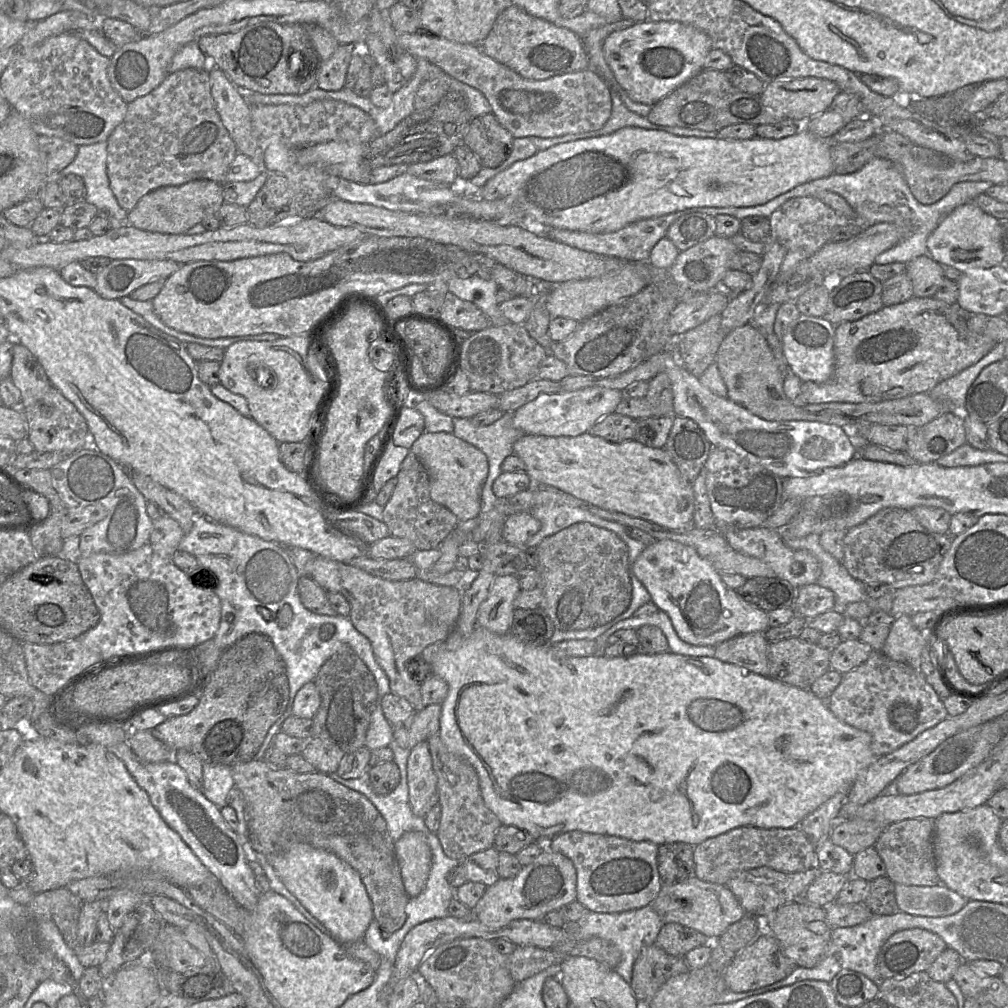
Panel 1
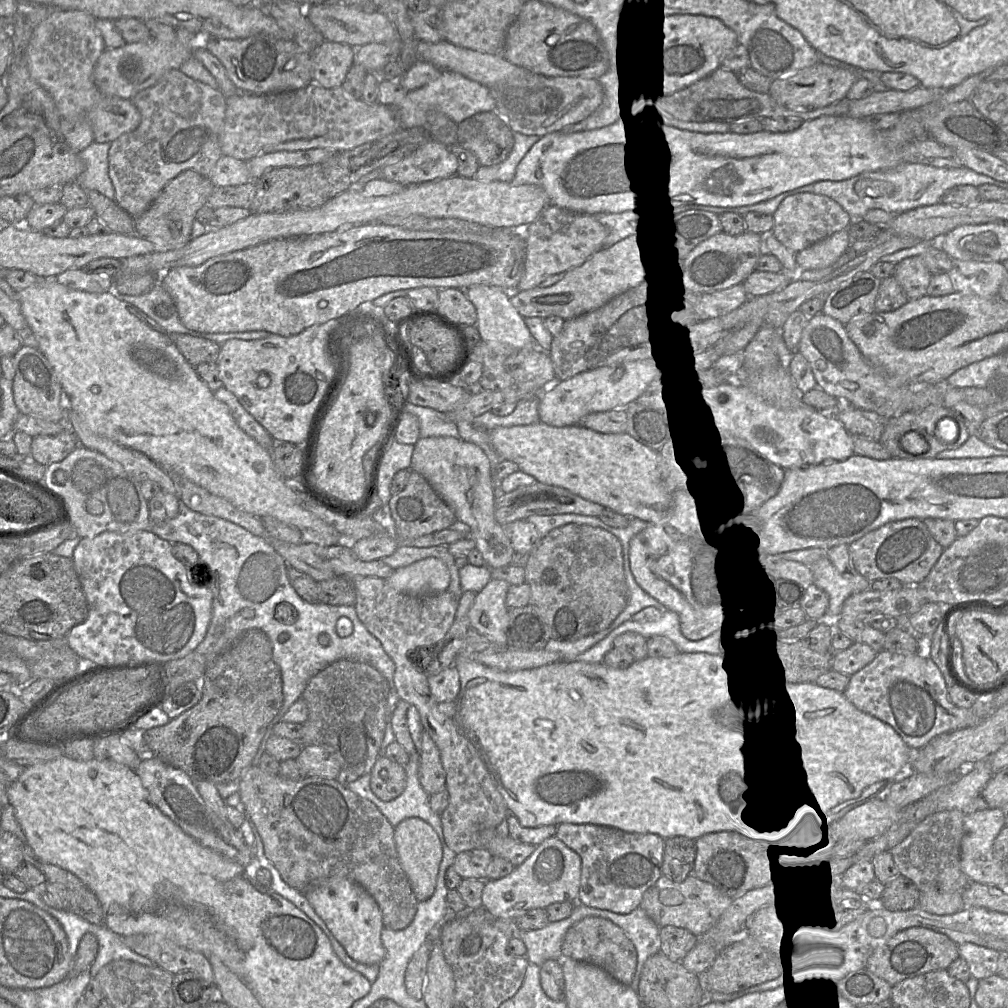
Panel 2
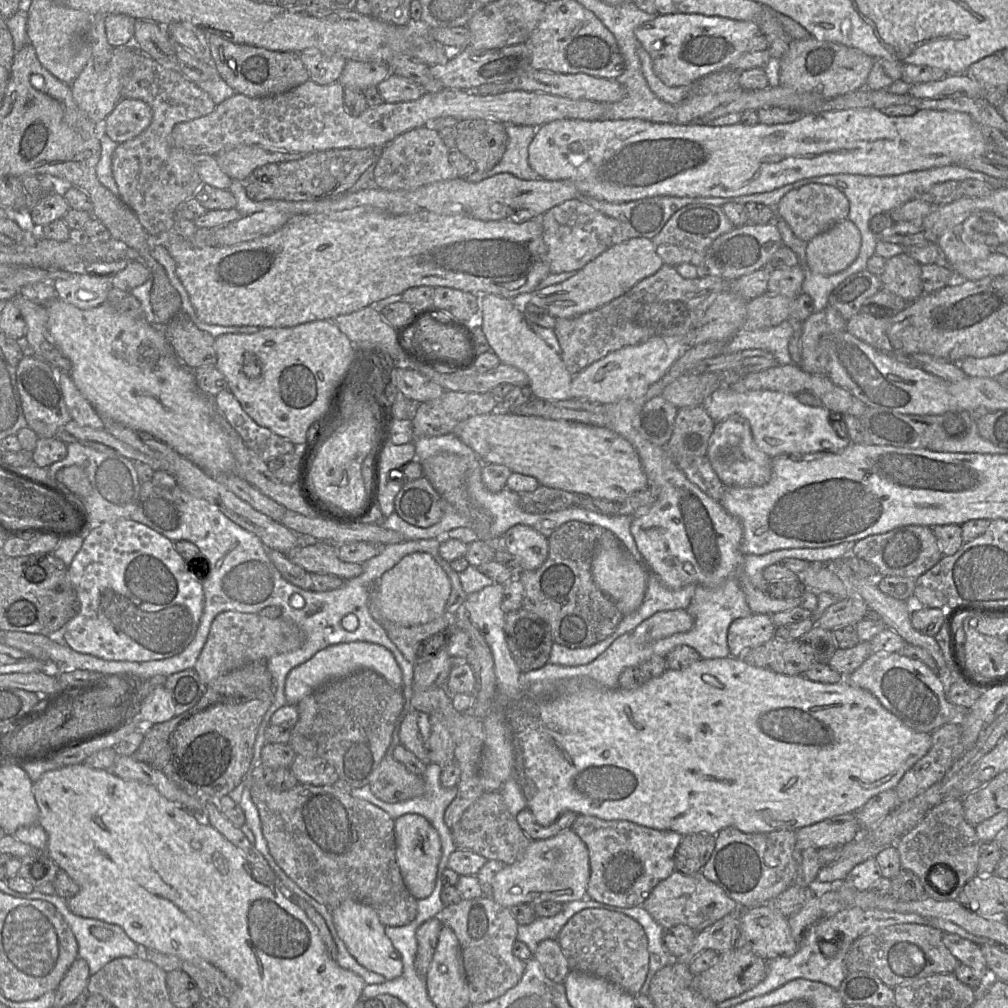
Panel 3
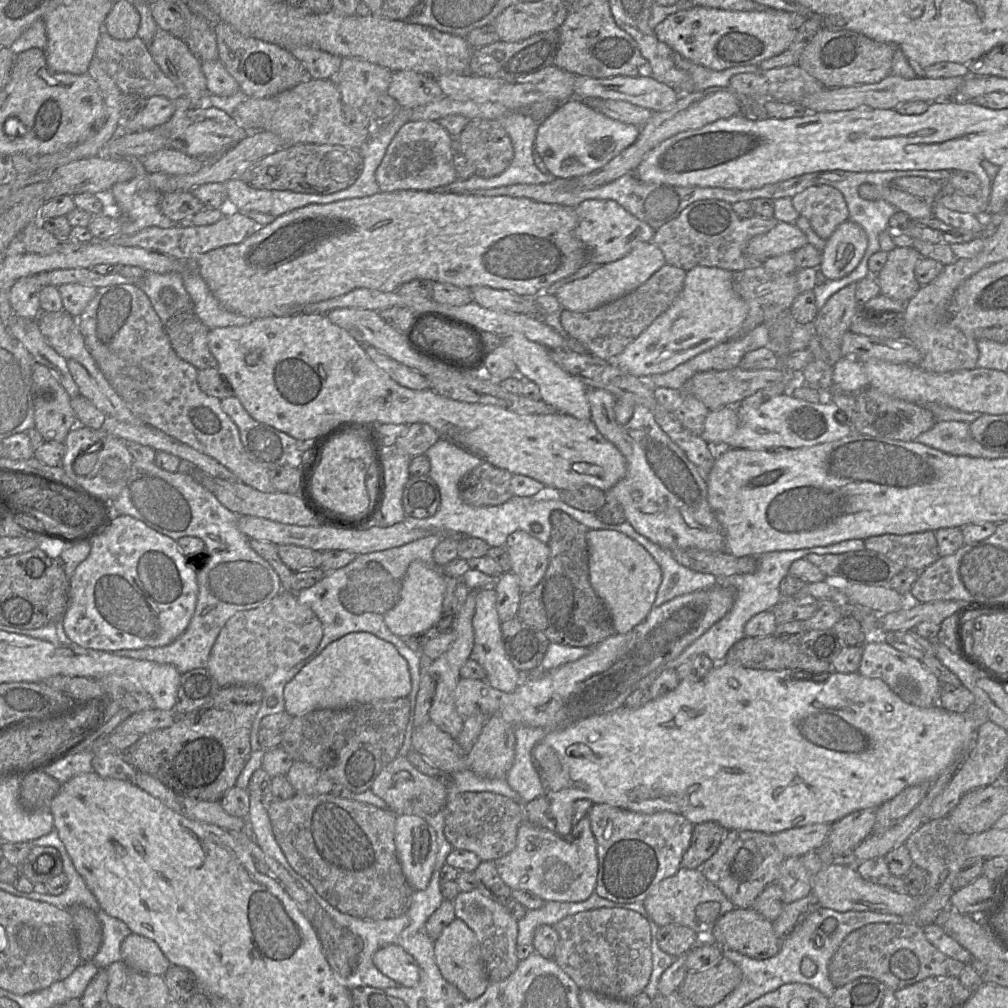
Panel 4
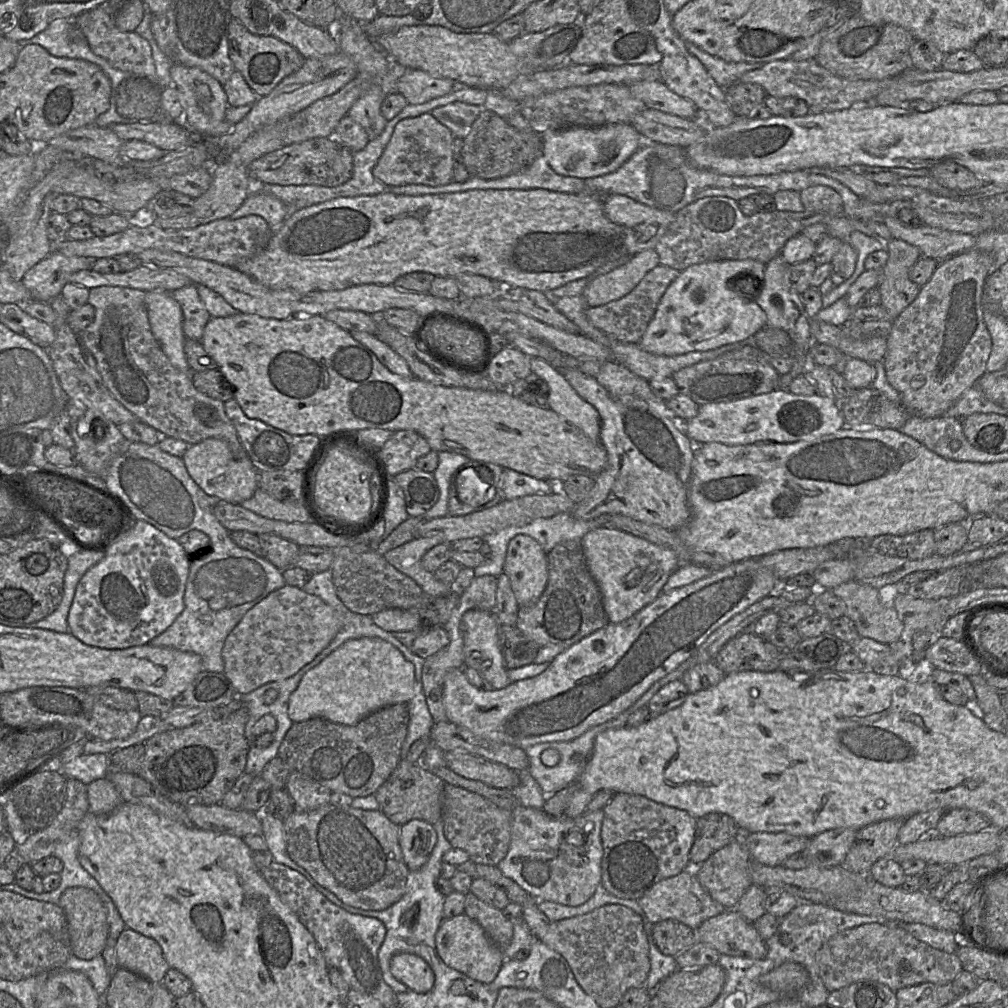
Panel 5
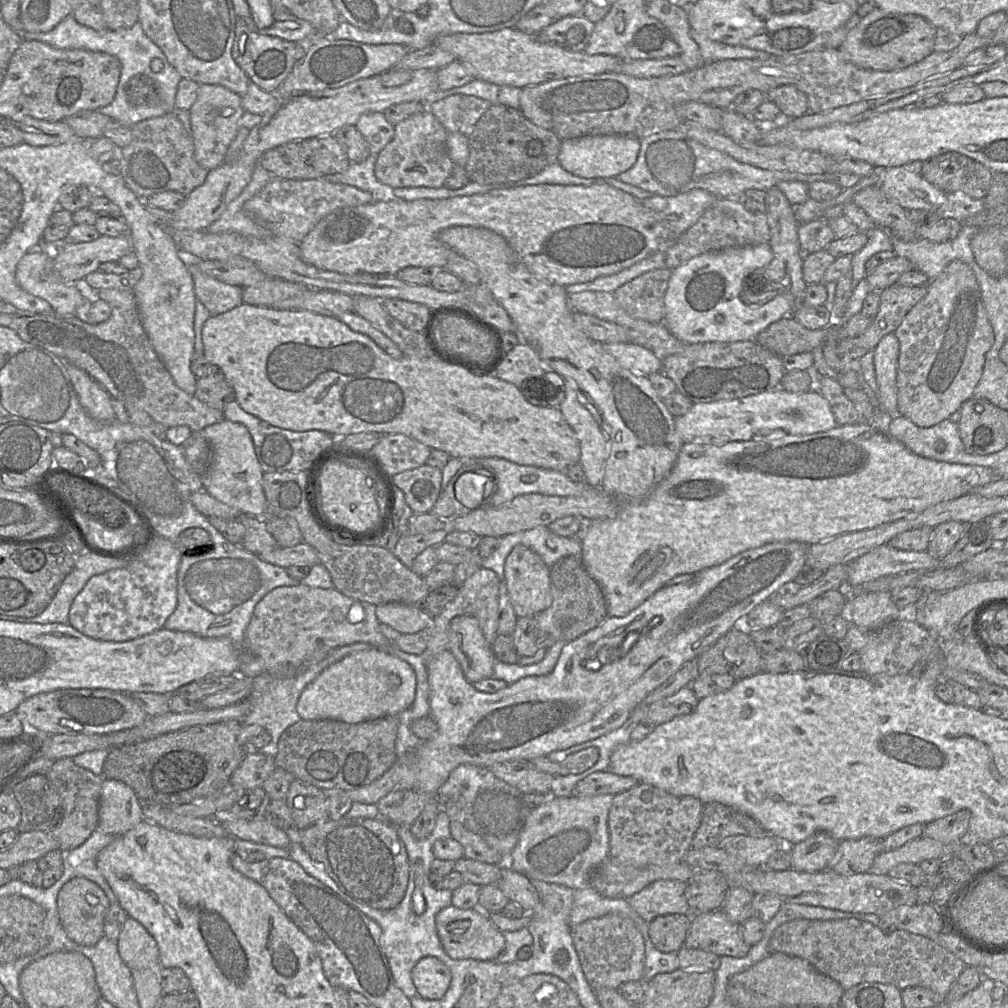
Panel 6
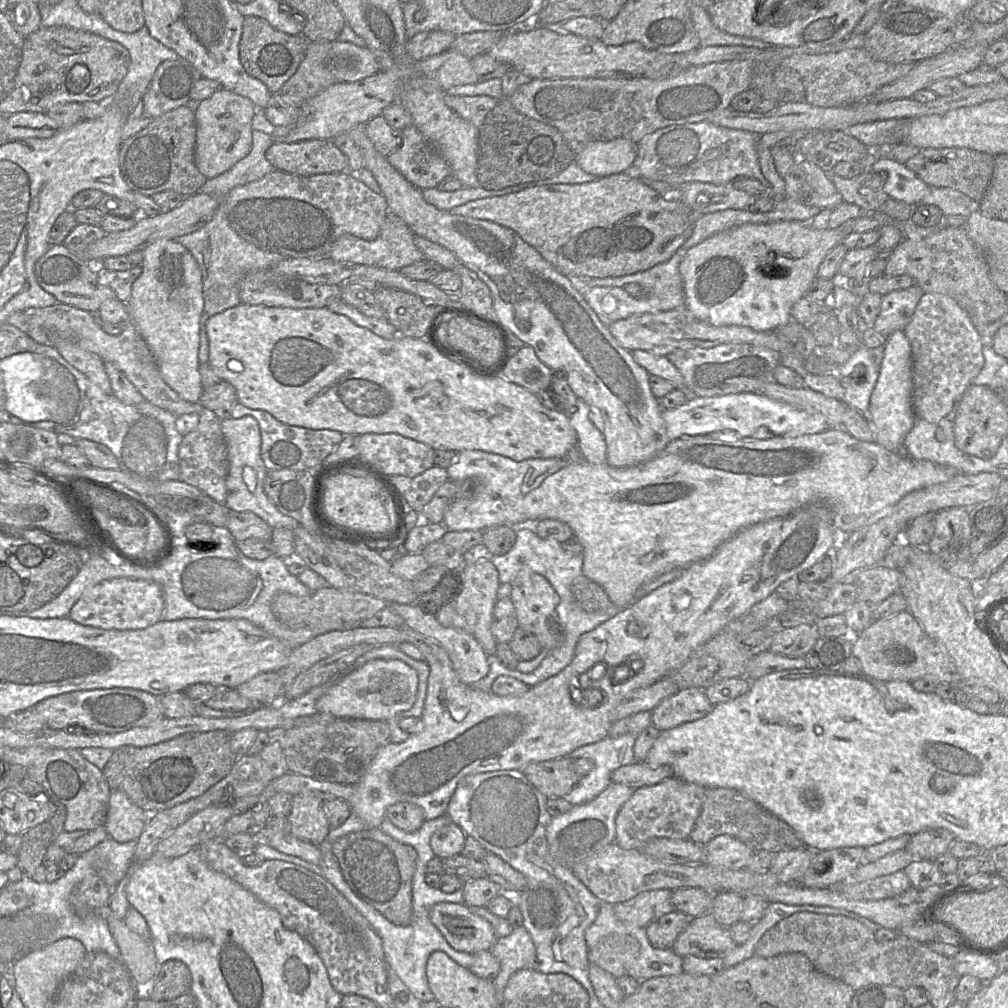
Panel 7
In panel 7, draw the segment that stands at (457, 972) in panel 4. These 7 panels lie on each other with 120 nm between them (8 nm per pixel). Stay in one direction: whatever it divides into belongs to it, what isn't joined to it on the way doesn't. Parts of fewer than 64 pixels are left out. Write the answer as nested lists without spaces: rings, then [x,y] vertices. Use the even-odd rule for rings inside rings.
[[[441,902],[429,911],[431,922],[449,945],[460,952],[488,951],[498,937],[491,924],[470,911],[466,904]]]

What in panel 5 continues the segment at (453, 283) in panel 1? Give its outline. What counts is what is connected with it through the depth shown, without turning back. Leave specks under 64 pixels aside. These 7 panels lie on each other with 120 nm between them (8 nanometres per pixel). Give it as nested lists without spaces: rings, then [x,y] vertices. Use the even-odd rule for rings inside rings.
[[[541,358],[530,360],[532,373],[548,385],[548,407],[579,428],[593,441],[600,440],[600,415],[575,391],[566,378]]]

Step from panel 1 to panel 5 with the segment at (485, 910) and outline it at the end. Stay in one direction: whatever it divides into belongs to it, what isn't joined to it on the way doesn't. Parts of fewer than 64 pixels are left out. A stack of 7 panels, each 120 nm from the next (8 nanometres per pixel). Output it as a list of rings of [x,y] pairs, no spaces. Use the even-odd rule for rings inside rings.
[[[517,806],[513,809],[511,841],[506,856],[497,864],[499,870],[515,881],[537,901],[551,901],[566,906],[579,906],[587,902],[601,887],[603,845],[601,827],[604,810],[585,811],[576,818],[564,814],[552,817],[543,809]]]

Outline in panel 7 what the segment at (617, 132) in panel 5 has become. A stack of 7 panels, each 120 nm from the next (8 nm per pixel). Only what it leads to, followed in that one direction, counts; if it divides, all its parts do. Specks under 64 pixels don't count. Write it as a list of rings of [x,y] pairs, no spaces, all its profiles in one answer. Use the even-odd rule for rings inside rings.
[[[626,138],[593,141],[577,153],[575,162],[598,177],[626,172],[637,157],[637,144]]]

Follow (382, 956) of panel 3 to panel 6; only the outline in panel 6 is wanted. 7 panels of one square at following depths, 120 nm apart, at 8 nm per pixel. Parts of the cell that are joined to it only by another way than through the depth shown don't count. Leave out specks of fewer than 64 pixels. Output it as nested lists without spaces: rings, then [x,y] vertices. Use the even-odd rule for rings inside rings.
[[[435,957],[422,958],[413,968],[412,980],[418,996],[427,1000],[439,1000],[451,983],[451,972]]]

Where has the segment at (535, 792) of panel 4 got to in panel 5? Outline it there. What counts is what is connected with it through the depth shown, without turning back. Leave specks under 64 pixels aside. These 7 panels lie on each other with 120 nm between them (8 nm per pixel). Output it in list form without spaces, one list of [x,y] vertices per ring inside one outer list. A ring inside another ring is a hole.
[[[543,742],[524,750],[529,760],[529,773],[544,794],[550,795],[574,783],[584,771],[588,761],[581,755],[572,756],[571,749],[568,749],[565,753],[559,752],[560,760],[556,766],[545,766],[540,756],[541,750],[547,747],[549,747],[549,742]]]

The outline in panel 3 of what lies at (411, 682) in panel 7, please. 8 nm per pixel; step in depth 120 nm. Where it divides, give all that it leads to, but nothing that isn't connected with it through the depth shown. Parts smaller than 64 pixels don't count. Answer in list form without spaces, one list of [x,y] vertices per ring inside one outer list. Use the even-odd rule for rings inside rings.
[[[346,642],[330,645],[320,650],[311,659],[289,672],[285,682],[287,703],[297,706],[303,698],[326,682],[348,676],[361,669],[367,669],[382,676],[395,689],[402,689],[402,671],[391,651],[384,646],[371,642]]]

